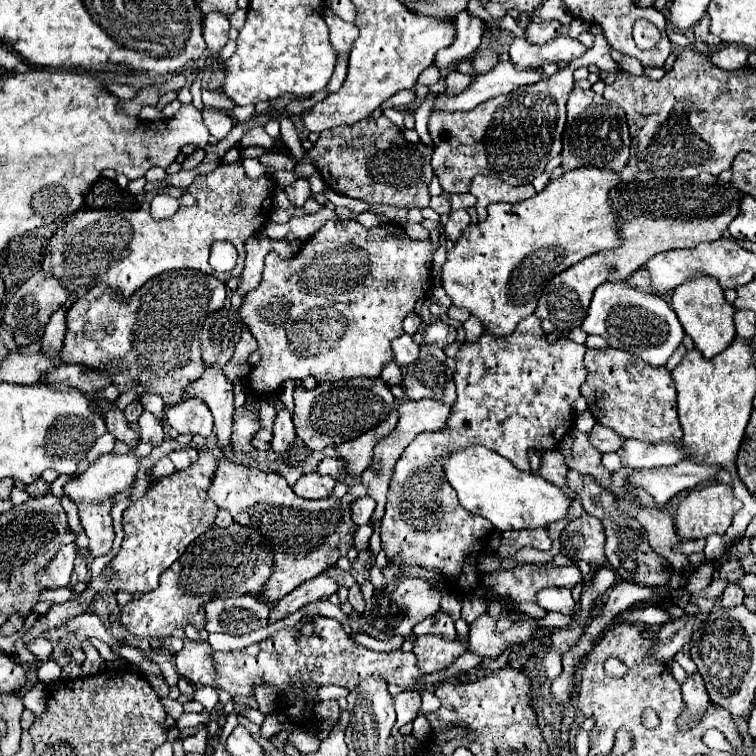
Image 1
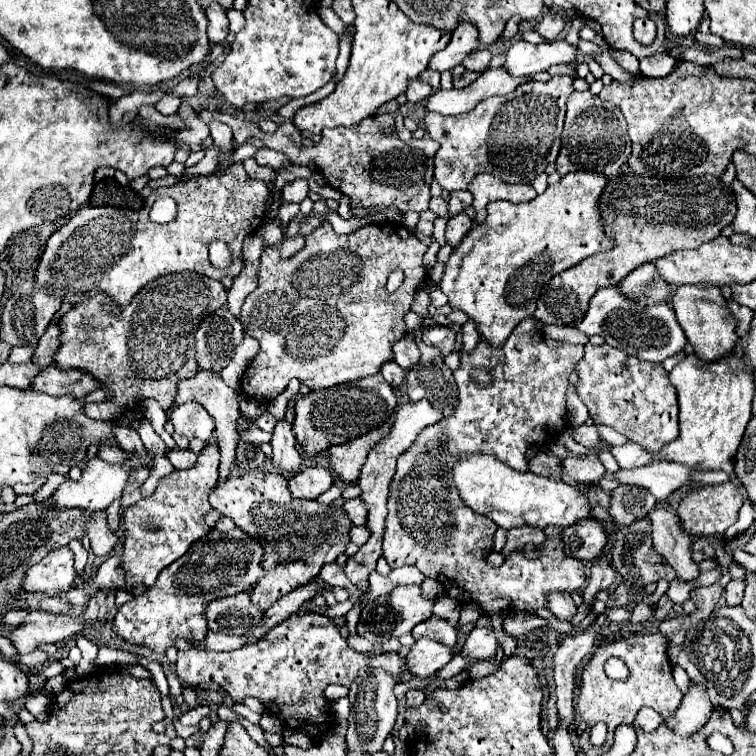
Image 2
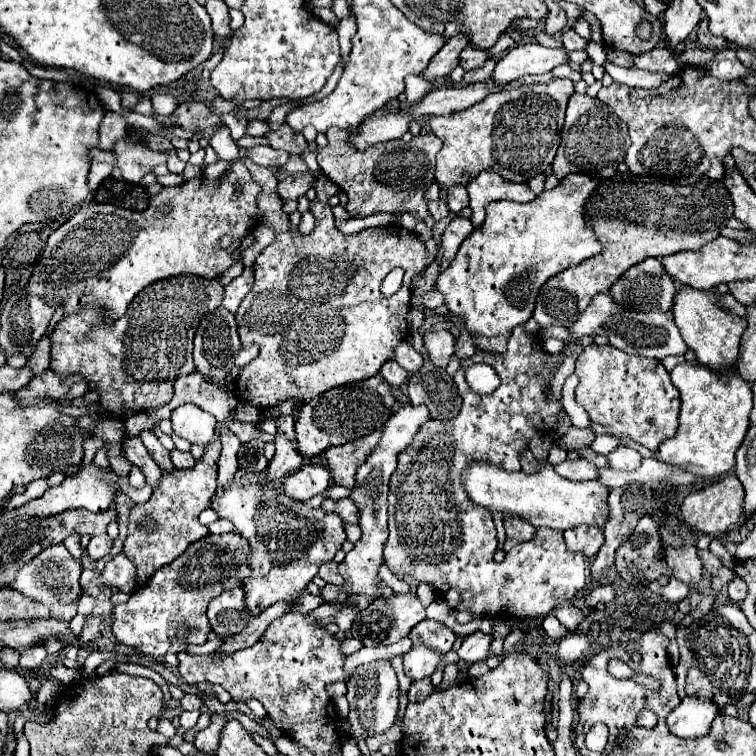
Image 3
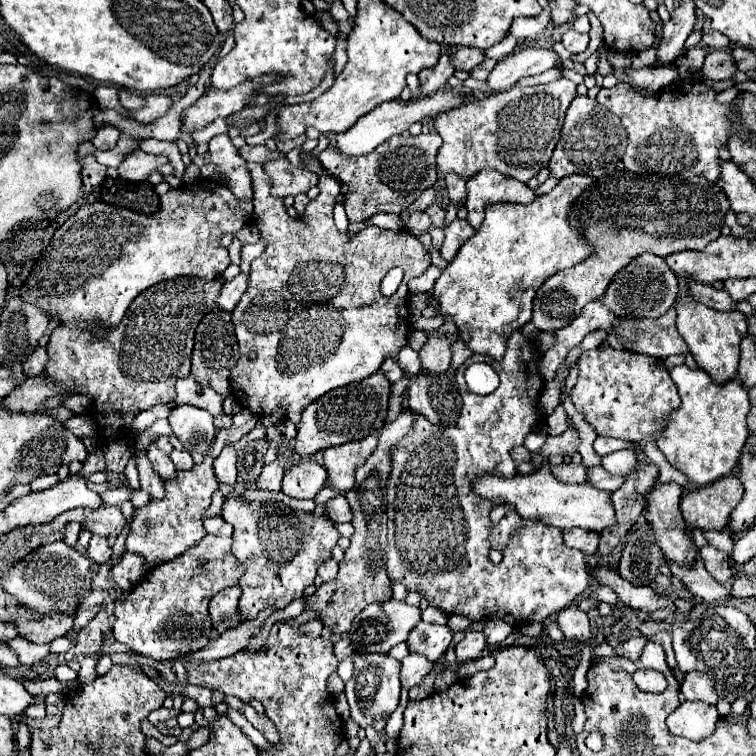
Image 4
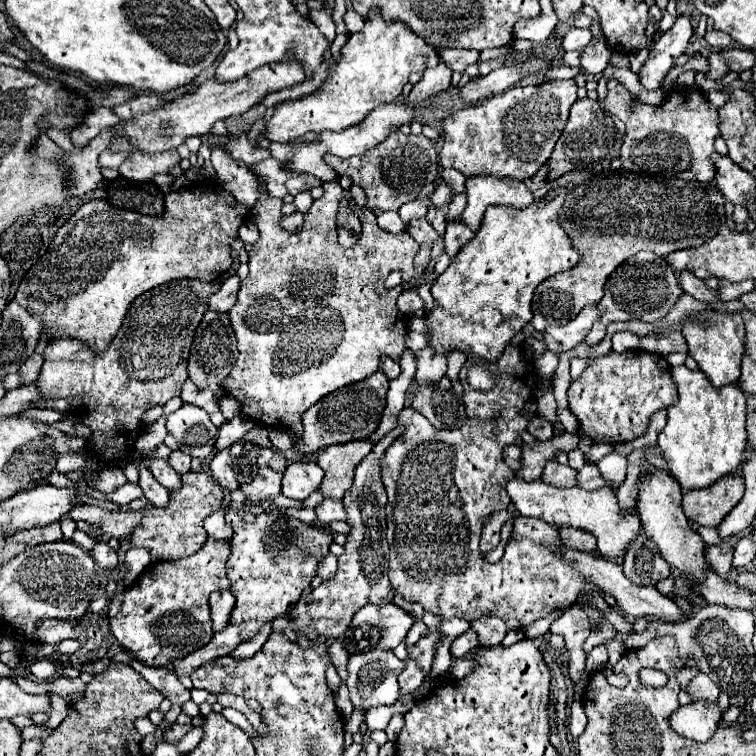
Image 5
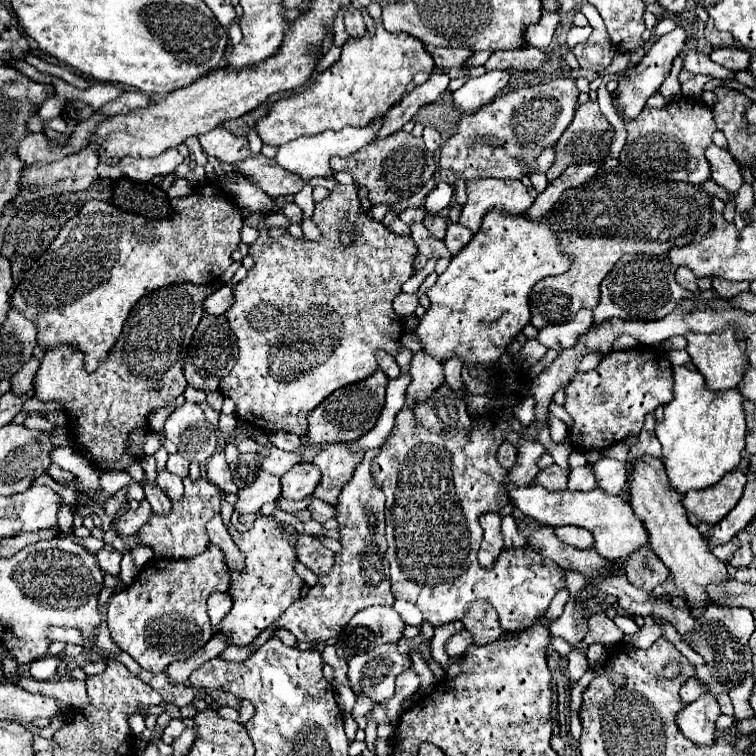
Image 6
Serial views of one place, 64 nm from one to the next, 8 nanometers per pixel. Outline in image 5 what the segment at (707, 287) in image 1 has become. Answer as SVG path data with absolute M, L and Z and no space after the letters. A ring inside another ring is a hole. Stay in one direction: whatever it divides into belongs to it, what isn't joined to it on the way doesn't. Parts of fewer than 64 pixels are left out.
M702 312L706 324L684 322L684 338L688 342L688 354L698 362L698 368L708 376L714 388L736 384L740 378L740 364L744 356L744 322L738 314L720 314L720 312Z

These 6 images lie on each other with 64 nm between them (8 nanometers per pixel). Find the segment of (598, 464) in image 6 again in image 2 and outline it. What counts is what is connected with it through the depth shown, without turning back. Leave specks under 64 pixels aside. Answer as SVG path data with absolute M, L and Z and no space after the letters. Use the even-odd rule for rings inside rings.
M636 442L614 446L610 452L620 468L640 468L654 460L654 454L650 454L646 448L640 448Z

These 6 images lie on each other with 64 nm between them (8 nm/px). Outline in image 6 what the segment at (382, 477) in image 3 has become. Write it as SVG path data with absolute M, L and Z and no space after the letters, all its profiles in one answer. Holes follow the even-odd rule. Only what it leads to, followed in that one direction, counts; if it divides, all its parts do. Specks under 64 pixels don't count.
M380 450L366 452L364 460L356 468L348 484L342 486L336 504L336 520L340 524L342 550L334 554L334 566L328 574L320 576L318 584L308 590L298 602L294 602L284 616L274 622L274 628L284 628L296 636L298 642L326 642L342 632L350 618L368 606L392 606L394 596L390 592L386 538L384 538L384 492L376 488L370 474L372 458Z

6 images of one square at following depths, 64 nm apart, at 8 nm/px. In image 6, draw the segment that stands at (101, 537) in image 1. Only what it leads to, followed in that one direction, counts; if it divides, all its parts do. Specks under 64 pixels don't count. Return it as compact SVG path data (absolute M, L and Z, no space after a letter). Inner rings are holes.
M106 544L106 546L96 554L96 560L98 560L100 568L102 568L106 574L110 574L110 576L114 576L114 578L120 576L122 552L118 552L112 544Z

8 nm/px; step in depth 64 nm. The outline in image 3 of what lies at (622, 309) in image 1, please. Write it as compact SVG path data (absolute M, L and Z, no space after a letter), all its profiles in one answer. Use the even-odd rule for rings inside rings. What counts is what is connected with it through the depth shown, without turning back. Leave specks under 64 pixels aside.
M608 292L594 296L592 304L588 304L588 308L580 314L580 318L568 330L574 338L582 338L586 334L602 334L610 340L612 346L616 346L618 350L624 350L626 354L636 354L636 356L646 356L656 360L664 360L666 356L672 356L672 354L686 354L688 350L688 346L680 336L680 330L676 328L674 320L668 318L668 314L626 310L618 306Z

